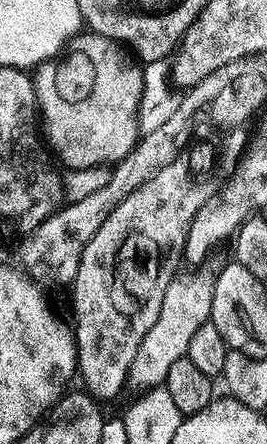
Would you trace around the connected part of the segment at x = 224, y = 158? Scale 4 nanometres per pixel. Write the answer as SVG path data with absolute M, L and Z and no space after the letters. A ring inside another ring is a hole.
M229 131L221 135L225 137L194 140L175 159L175 163L167 163L167 167L155 171L155 175L151 175L151 179L147 179L143 187L131 191L131 195L127 195L127 199L123 199L123 203L119 203L119 207L115 207L115 211L107 215L99 231L91 236L91 241L83 248L78 275L71 284L73 313L77 316L77 373L79 381L81 377L85 384L82 385L84 392L98 402L106 403L105 401L119 396L121 392L126 392L131 359L135 359L135 351L139 351L143 335L147 335L147 331L155 327L155 319L159 319L161 314L167 287L178 276L177 268L185 257L185 244L191 231L191 223L195 215L199 215L201 208L210 204L236 173L237 163L247 148L247 137L243 134L241 131Z

